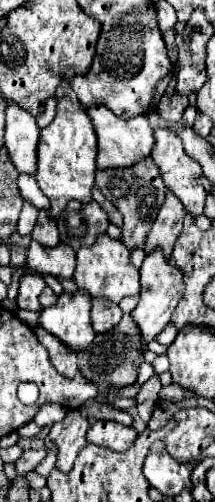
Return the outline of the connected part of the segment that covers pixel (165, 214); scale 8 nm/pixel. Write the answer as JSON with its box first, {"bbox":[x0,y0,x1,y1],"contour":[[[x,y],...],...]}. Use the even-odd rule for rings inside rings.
{"bbox":[146,191,186,257],"contour":[[[166,191],[166,201],[158,213],[158,217],[154,219],[152,231],[148,233],[148,245],[146,245],[146,253],[150,253],[156,247],[162,247],[164,255],[170,257],[172,255],[172,247],[176,243],[176,239],[182,233],[182,221],[184,221],[186,209],[180,203],[178,197],[174,197],[172,191]]]}

